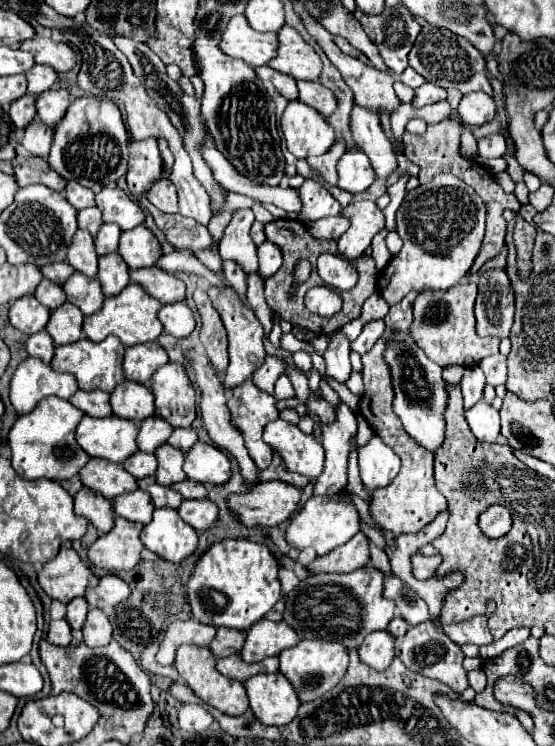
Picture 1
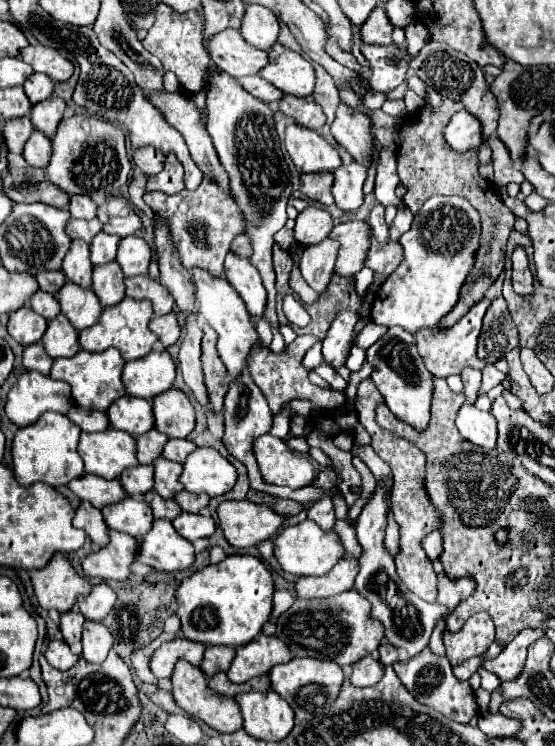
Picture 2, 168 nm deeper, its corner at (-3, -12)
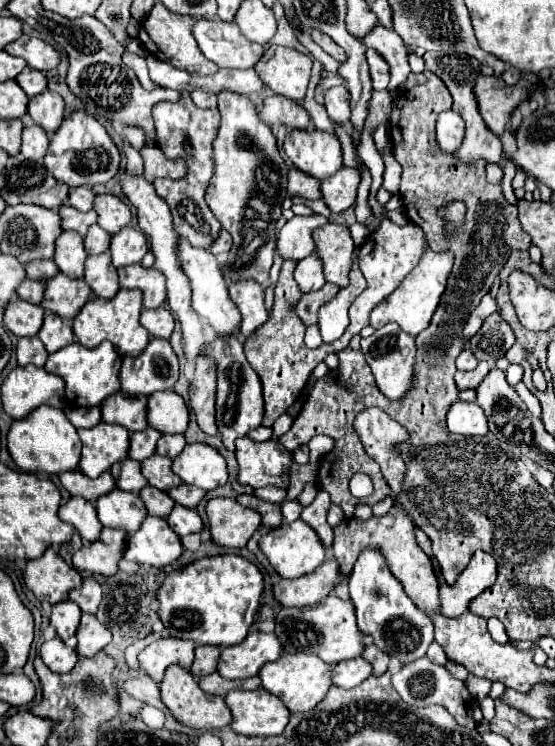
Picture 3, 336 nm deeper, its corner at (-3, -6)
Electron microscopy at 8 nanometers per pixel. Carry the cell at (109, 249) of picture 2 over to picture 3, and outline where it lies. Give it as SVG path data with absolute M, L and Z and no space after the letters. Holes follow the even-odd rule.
M93 224L85 236L85 252L87 254L103 254L109 250L111 234L103 230L99 224Z

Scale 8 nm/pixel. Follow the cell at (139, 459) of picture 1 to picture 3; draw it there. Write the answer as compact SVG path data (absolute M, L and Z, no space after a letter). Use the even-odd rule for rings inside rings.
M131 458L119 462L113 468L113 474L115 474L117 488L125 492L141 492L141 488L147 484L145 476L141 474L141 462L135 462Z

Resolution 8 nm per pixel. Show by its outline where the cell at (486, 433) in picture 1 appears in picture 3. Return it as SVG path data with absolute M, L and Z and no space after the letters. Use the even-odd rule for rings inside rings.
M457 400L447 414L447 428L463 436L487 436L487 418L477 402Z

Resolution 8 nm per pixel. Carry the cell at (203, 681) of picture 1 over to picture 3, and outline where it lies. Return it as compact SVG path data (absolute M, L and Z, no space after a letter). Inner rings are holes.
M173 664L167 668L167 674L161 682L161 700L165 702L165 706L171 710L171 714L183 722L185 726L191 728L203 728L203 730L219 730L223 726L229 726L233 716L231 710L225 704L223 696L215 696L215 694L207 694L199 688L197 680L191 676L191 672L187 668L181 668L179 664Z

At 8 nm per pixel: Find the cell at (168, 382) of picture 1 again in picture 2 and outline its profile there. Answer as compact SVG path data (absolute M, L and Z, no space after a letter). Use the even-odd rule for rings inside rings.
M175 388L153 398L153 416L155 428L169 438L187 438L195 428L193 404Z

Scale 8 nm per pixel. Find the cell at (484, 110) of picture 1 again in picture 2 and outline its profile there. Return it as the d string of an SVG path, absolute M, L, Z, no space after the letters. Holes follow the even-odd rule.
M459 110L451 116L449 124L445 126L443 138L447 146L455 152L467 152L469 148L479 148L481 140L481 124L475 116L469 116L467 110Z

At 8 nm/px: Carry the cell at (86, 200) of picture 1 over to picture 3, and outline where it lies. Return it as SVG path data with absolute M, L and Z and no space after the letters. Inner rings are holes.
M79 186L79 188L71 188L69 192L69 204L81 212L89 212L93 208L93 200L95 194L91 188L87 186Z

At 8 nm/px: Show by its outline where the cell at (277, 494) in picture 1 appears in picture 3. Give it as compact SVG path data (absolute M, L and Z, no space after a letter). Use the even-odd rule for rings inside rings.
M233 498L209 500L207 516L213 540L227 548L245 546L253 532L261 526L261 514L253 508L241 506Z

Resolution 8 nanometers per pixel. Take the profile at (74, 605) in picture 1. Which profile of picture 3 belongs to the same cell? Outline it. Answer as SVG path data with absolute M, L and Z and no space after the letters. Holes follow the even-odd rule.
M67 600L67 602L59 602L53 606L51 610L51 626L55 626L57 634L61 640L71 638L77 628L79 628L79 620L81 620L81 610L75 602Z

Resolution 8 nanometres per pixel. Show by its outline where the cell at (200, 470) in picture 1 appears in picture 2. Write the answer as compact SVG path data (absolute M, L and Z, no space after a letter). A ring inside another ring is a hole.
M195 448L183 464L179 482L187 492L221 496L235 486L237 472L215 448Z

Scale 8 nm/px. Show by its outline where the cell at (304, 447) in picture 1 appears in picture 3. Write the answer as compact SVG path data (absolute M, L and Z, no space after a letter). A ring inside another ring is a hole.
M249 436L237 438L237 462L239 462L239 482L251 488L277 486L281 490L289 488L289 468L295 462L293 454L279 440L255 442Z

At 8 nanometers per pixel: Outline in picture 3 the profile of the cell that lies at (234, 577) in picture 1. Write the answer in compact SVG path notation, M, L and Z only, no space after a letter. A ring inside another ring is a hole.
M221 554L215 558L201 558L181 570L173 570L163 580L157 592L161 602L159 616L175 638L221 648L235 646L245 640L253 626L263 588L263 574L243 556Z

